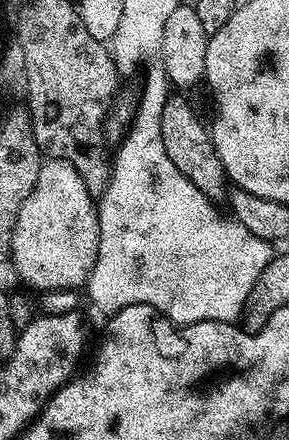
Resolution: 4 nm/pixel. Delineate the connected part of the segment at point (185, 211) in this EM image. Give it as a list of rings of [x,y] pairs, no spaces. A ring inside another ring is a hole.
[[[163,71],[150,73],[140,96],[140,105],[136,108],[132,129],[125,136],[116,160],[114,156],[108,185],[98,200],[98,258],[86,285],[86,296],[88,292],[93,306],[107,314],[120,312],[126,306],[145,304],[154,306],[177,326],[203,320],[231,324],[243,317],[246,298],[250,298],[258,274],[262,274],[272,261],[273,245],[246,230],[246,226],[233,220],[231,215],[224,213],[223,216],[211,197],[194,186],[194,182],[170,162],[170,154],[166,154],[166,146],[162,146],[161,131],[162,108],[169,95],[170,85]]]

